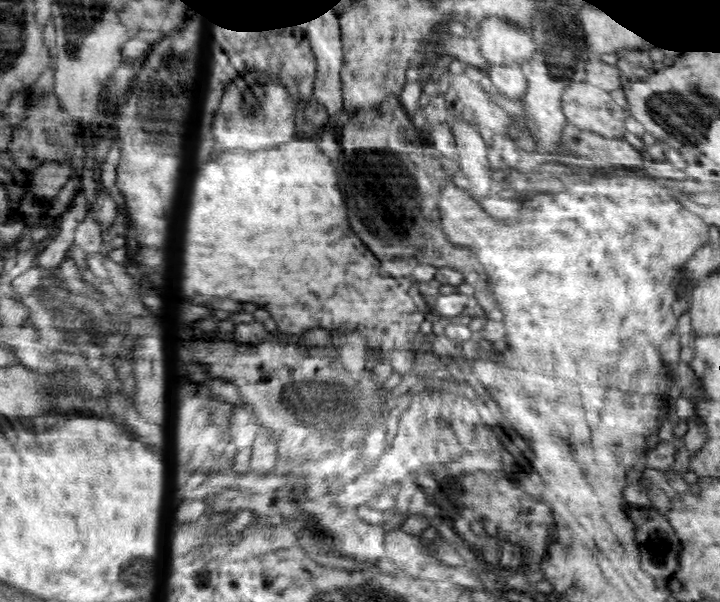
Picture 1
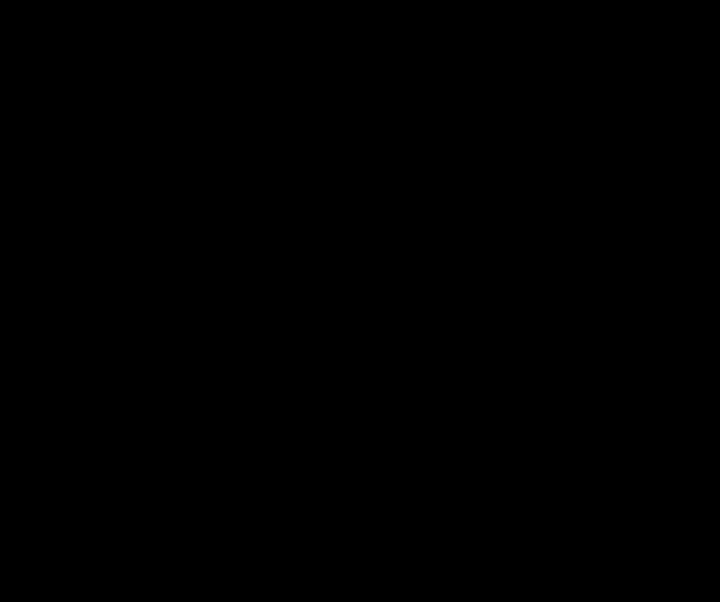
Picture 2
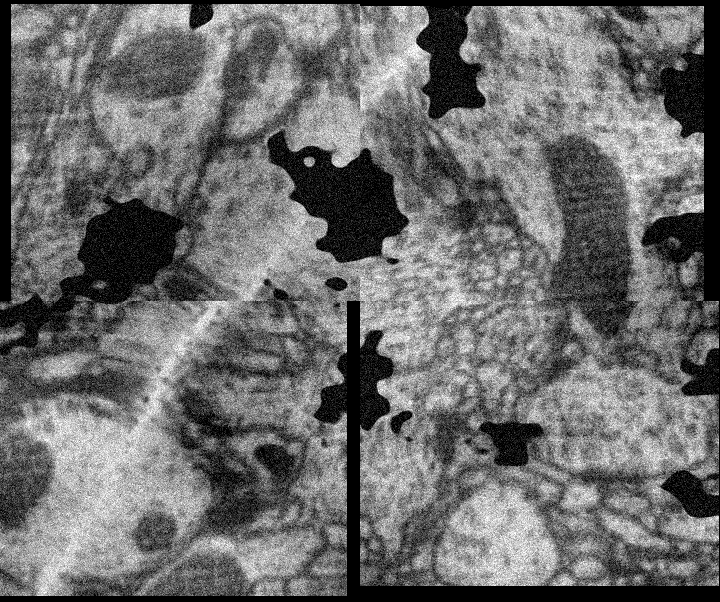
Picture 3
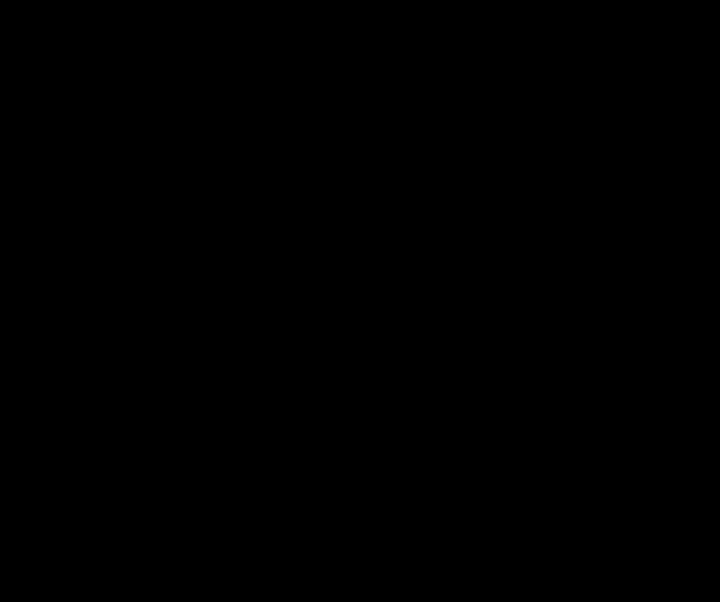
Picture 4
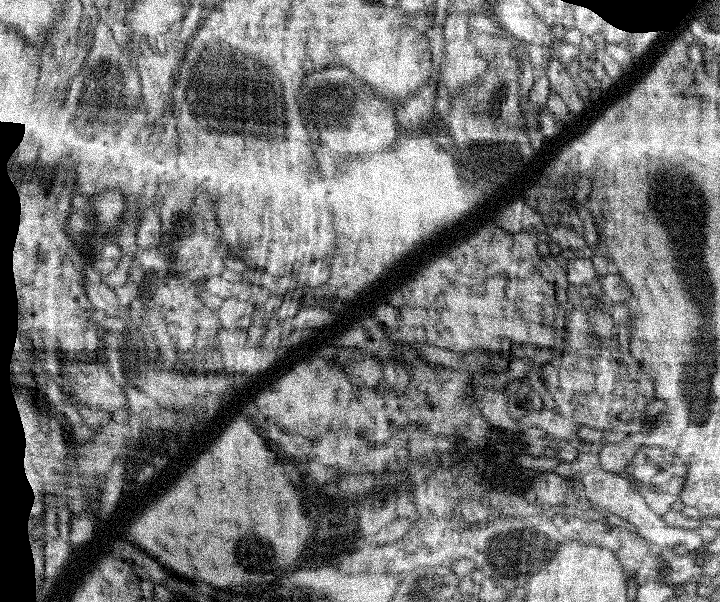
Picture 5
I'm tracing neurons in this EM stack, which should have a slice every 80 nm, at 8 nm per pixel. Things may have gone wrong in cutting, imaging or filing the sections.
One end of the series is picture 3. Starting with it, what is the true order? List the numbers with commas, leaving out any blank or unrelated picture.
3, 5, 1

